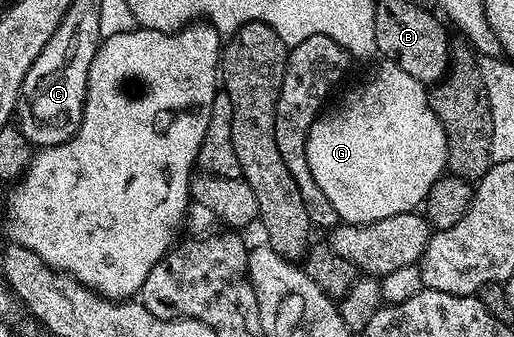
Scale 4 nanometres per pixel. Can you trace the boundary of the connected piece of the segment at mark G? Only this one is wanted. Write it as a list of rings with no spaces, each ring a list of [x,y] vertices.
[[[384,63],[381,66],[381,69],[365,83],[364,90],[357,97],[350,98],[341,109],[336,109],[333,113],[325,112],[317,117],[310,127],[306,139],[306,159],[310,163],[310,171],[314,171],[314,179],[318,182],[318,187],[322,187],[322,191],[326,191],[326,199],[330,199],[330,203],[334,203],[334,211],[338,211],[340,221],[349,225],[365,225],[368,221],[386,219],[390,215],[413,212],[427,197],[430,187],[445,172],[448,163],[448,137],[444,133],[442,123],[436,118],[432,108],[428,106],[428,89],[421,82],[412,78],[409,73],[402,71],[398,65]]]

